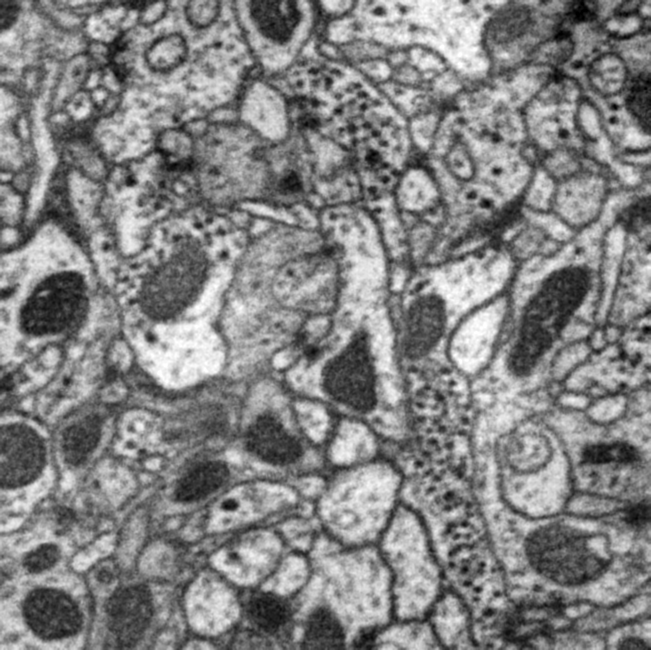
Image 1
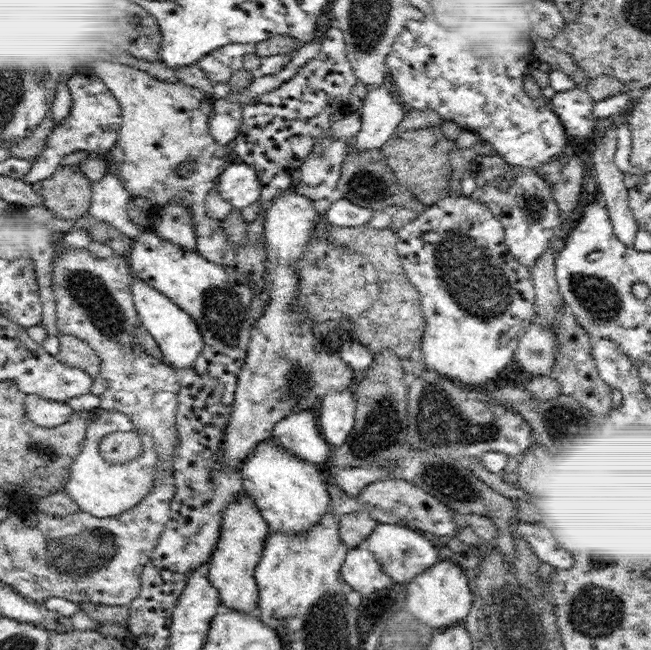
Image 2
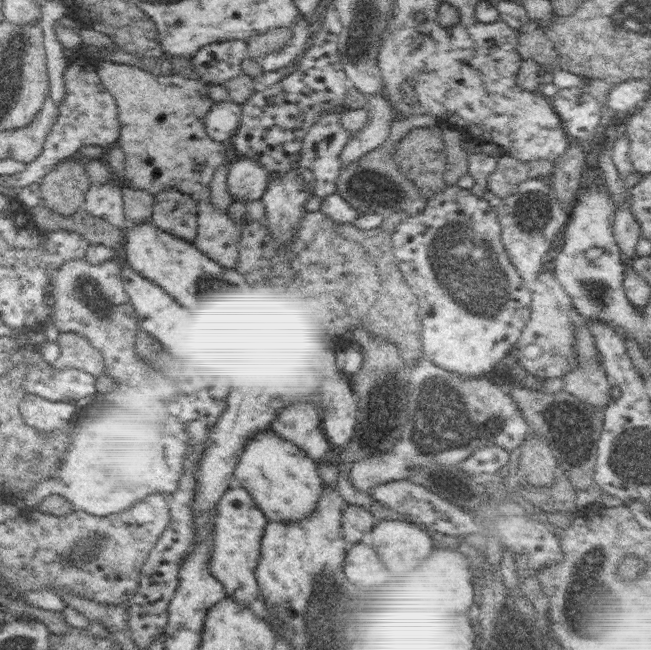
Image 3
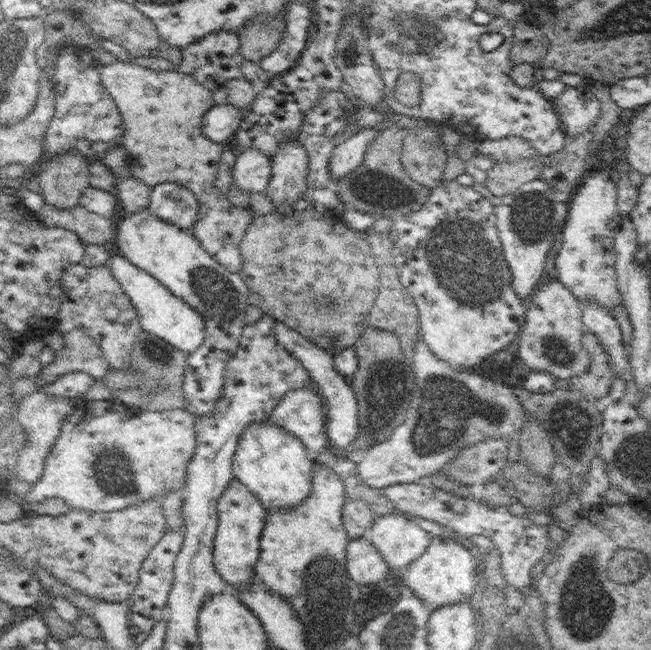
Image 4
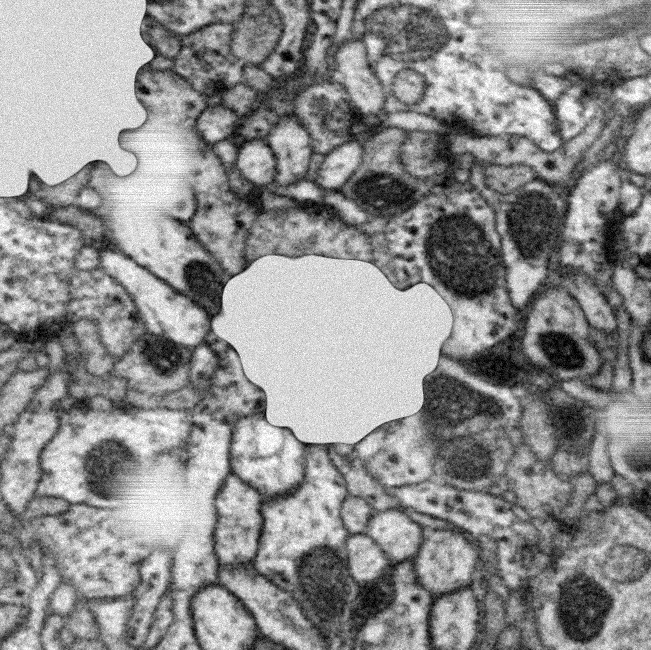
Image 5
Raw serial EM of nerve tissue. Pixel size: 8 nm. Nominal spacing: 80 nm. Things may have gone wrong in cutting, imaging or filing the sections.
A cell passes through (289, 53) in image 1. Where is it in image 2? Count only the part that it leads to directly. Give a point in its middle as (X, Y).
(371, 11)

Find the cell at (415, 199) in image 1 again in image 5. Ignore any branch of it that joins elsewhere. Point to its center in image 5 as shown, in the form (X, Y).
(256, 162)

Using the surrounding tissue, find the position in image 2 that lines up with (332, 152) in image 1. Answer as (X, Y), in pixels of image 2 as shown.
(318, 152)

